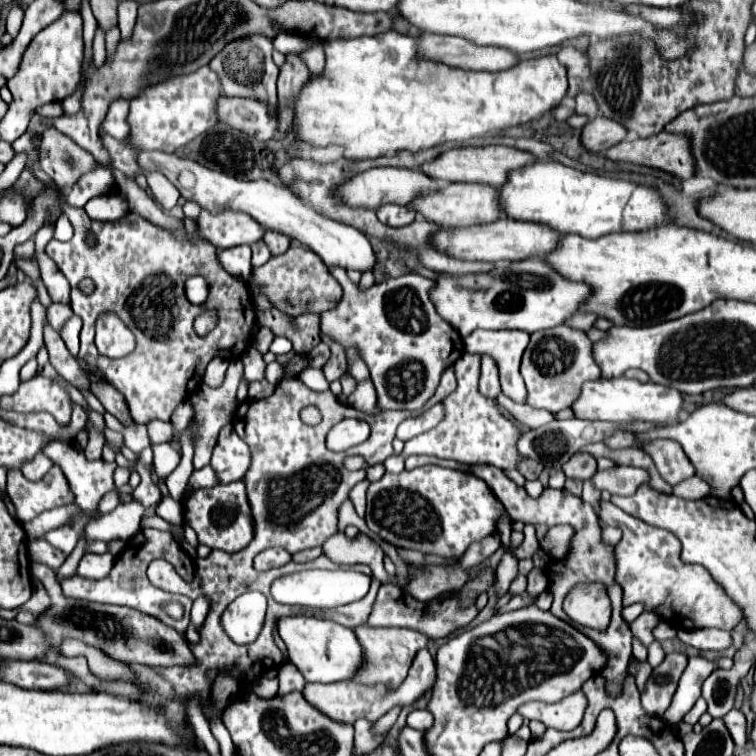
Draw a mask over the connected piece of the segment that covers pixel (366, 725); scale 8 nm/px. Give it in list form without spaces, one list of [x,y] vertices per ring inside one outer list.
[[[355,720],[355,724],[353,724],[355,748],[359,754],[375,750],[385,740],[385,734],[381,734],[381,736],[373,734],[373,726],[375,726],[375,722],[371,722],[371,720]]]

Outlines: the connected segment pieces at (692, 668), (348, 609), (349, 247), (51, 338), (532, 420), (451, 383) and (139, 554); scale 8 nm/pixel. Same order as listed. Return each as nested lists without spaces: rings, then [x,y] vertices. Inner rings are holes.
[[[689,656],[689,664],[679,680],[679,688],[673,696],[671,706],[663,714],[663,718],[669,724],[677,724],[683,720],[683,716],[693,708],[697,698],[701,696],[701,684],[703,680],[713,672],[713,664],[703,656]]]
[[[377,578],[371,580],[371,590],[365,598],[361,598],[359,602],[353,602],[353,604],[347,604],[347,606],[341,606],[341,608],[335,608],[333,610],[333,616],[325,616],[327,620],[331,618],[333,622],[337,624],[343,624],[343,626],[349,626],[349,628],[357,628],[365,622],[365,618],[369,616],[371,612],[371,606],[375,602],[375,594],[379,590],[381,582]]]
[[[157,152],[141,154],[141,164],[149,166],[149,170],[163,172],[177,186],[183,198],[197,202],[201,208],[207,208],[209,212],[215,212],[215,214],[227,208],[245,212],[265,228],[287,234],[289,238],[297,238],[301,244],[309,246],[315,254],[319,254],[325,264],[353,268],[359,272],[371,270],[375,266],[375,252],[363,232],[359,232],[353,226],[333,222],[317,214],[311,206],[303,204],[293,192],[289,192],[281,184],[275,184],[269,180],[255,180],[255,182],[237,180],[229,174],[205,168],[193,160],[179,158],[177,154],[157,154]]]
[[[45,324],[43,330],[43,338],[45,338],[45,346],[49,350],[49,362],[51,366],[77,390],[91,390],[91,380],[87,378],[85,372],[81,372],[81,366],[77,364],[77,360],[71,356],[71,352],[67,350],[65,342],[61,340],[61,336],[51,328],[51,324]]]
[[[499,394],[497,402],[523,426],[523,428],[539,428],[543,424],[549,424],[555,420],[555,414],[545,412],[545,410],[527,410],[527,406],[521,406],[513,402],[509,396]]]
[[[449,368],[449,370],[443,374],[443,378],[441,378],[441,384],[439,384],[437,392],[433,394],[433,398],[431,398],[431,400],[427,401],[425,408],[429,409],[435,404],[441,402],[443,398],[447,398],[447,396],[455,390],[455,386],[457,386],[457,382],[455,382],[455,374],[453,374],[453,368]]]
[[[145,528],[145,530],[139,530],[129,542],[127,542],[127,548],[123,550],[123,554],[117,558],[113,570],[103,578],[103,580],[89,580],[89,578],[79,578],[79,576],[71,576],[67,580],[61,582],[61,588],[63,588],[63,594],[69,596],[69,598],[81,598],[81,600],[87,600],[87,602],[101,602],[101,604],[119,604],[119,606],[129,606],[129,608],[135,608],[143,614],[149,614],[149,616],[155,616],[159,618],[163,624],[175,628],[179,634],[185,636],[187,628],[189,628],[189,612],[191,612],[191,604],[193,600],[187,598],[187,596],[181,596],[181,594],[169,594],[165,590],[159,590],[157,586],[153,586],[147,578],[147,566],[151,560],[155,558],[165,558],[167,562],[177,562],[177,570],[187,570],[185,574],[185,580],[191,582],[193,580],[193,570],[195,570],[195,562],[193,558],[181,548],[179,542],[173,540],[171,534],[167,532],[161,532],[161,530],[153,530],[153,528]],[[165,600],[177,600],[183,604],[185,608],[185,616],[183,620],[175,622],[171,620],[159,606],[165,602]]]

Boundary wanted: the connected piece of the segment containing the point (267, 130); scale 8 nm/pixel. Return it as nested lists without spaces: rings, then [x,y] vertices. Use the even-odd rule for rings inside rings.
[[[221,98],[217,102],[219,122],[229,124],[257,140],[269,140],[277,136],[277,118],[271,118],[265,104],[243,98]]]

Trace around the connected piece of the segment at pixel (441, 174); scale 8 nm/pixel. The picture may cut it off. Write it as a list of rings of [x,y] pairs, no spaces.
[[[469,146],[469,148],[455,148],[441,154],[437,162],[429,162],[429,166],[421,166],[421,172],[429,174],[431,178],[439,178],[439,182],[477,182],[477,184],[489,184],[501,188],[507,182],[509,172],[521,170],[535,162],[537,160],[531,152],[523,152],[509,146],[483,146],[483,148]]]

